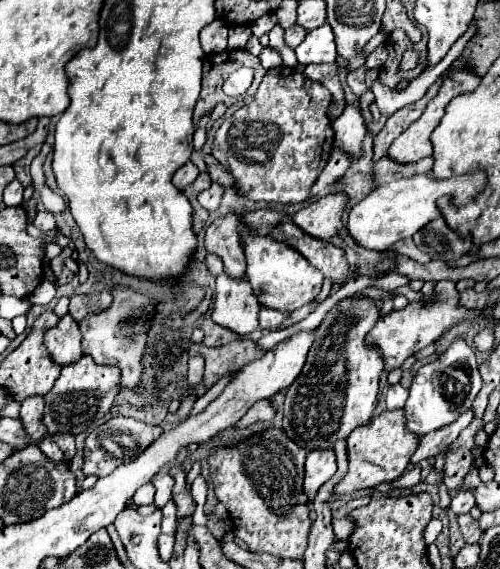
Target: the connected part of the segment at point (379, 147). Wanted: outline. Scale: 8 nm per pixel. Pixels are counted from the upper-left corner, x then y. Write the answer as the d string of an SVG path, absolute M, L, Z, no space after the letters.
M441 78L427 90L427 94L425 94L419 102L407 104L407 106L403 106L401 110L397 110L393 116L387 118L385 128L383 128L383 130L375 136L375 140L373 140L373 162L377 162L379 158L383 158L383 156L387 154L387 148L391 146L391 142L393 142L403 130L407 130L407 128L423 114L427 102L437 94L439 86L441 86Z

